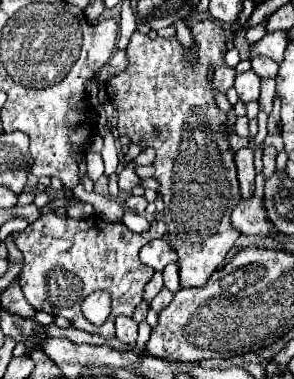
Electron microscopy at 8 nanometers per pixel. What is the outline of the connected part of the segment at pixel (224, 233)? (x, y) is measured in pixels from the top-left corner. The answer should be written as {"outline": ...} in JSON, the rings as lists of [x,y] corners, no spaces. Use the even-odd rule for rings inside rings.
{"outline":[[[205,20],[205,28],[191,28],[193,38],[195,38],[195,54],[199,56],[199,62],[195,68],[187,68],[183,64],[183,52],[185,48],[177,42],[177,38],[155,38],[151,40],[147,34],[133,32],[129,46],[127,46],[127,56],[129,64],[125,72],[113,76],[107,84],[107,96],[109,102],[117,110],[117,130],[119,134],[125,134],[131,138],[133,144],[141,142],[145,138],[145,146],[155,148],[155,174],[161,182],[159,194],[165,200],[165,210],[163,210],[163,220],[167,224],[167,238],[173,250],[179,256],[179,280],[183,288],[189,286],[203,286],[211,278],[211,274],[221,266],[225,260],[227,252],[233,248],[235,240],[239,238],[239,232],[231,226],[231,210],[239,202],[239,182],[237,182],[237,168],[233,162],[233,152],[229,148],[229,142],[221,138],[221,124],[227,124],[227,114],[219,110],[213,98],[213,90],[207,86],[207,70],[209,66],[215,68],[213,84],[217,90],[229,90],[235,82],[235,70],[223,64],[223,54],[225,54],[225,44],[227,36],[221,24],[215,20]],[[153,130],[159,130],[159,136],[153,138]]]}

